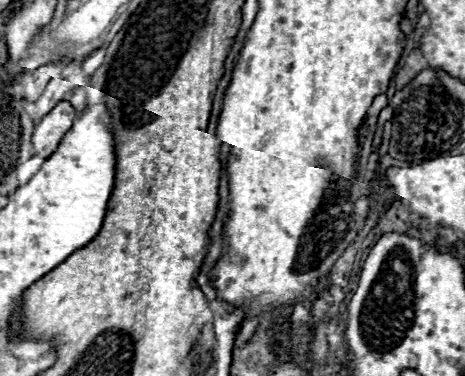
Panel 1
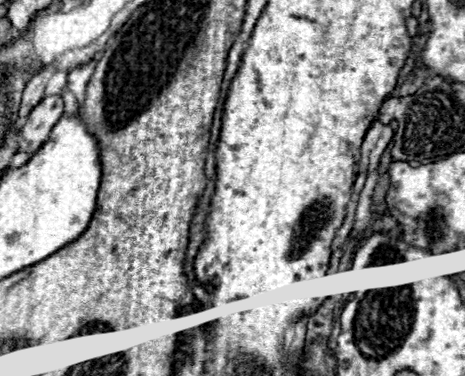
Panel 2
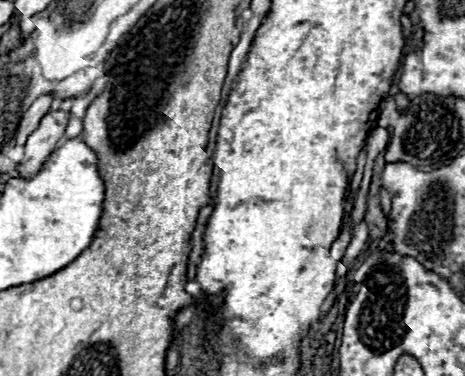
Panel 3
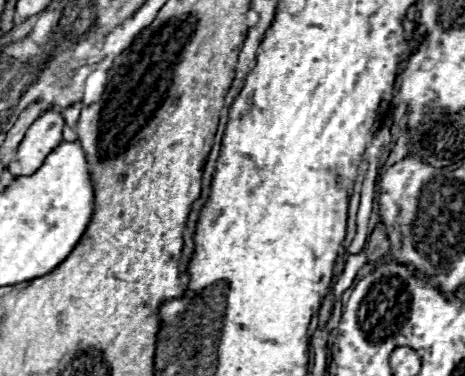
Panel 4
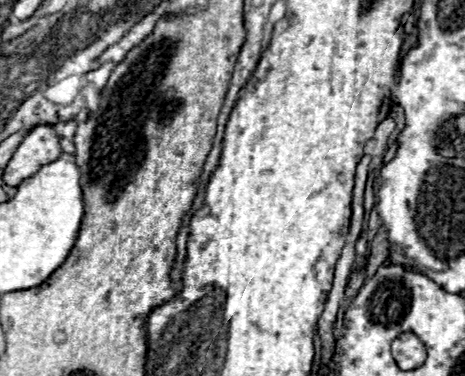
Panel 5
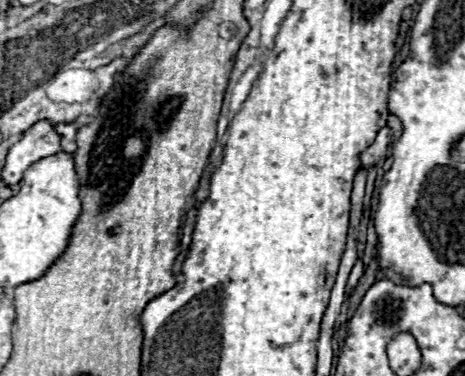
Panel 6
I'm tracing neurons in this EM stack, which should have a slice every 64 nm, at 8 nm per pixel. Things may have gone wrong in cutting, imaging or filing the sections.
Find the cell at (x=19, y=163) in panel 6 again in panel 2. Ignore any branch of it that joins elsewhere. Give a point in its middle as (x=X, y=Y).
(x=35, y=134)

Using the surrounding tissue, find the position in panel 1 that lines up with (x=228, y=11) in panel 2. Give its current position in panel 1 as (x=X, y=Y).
(x=223, y=19)

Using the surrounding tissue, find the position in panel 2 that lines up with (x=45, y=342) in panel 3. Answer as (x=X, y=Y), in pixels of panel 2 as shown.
(x=36, y=327)

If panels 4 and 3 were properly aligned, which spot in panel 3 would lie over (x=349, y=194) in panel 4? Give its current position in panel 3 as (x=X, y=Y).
(x=344, y=191)

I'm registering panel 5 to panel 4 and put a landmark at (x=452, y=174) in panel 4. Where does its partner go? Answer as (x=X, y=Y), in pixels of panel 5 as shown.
(x=455, y=167)

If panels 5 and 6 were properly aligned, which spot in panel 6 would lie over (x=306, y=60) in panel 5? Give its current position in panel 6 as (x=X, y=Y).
(x=308, y=55)

